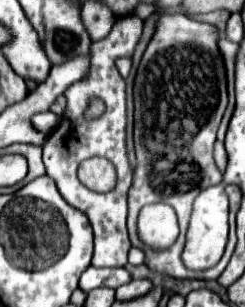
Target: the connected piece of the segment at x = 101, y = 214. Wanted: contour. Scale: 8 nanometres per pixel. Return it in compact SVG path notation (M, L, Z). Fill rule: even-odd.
M138 16L122 18L116 20L112 26L112 32L90 46L90 78L84 82L74 82L64 96L68 98L66 112L62 116L62 122L58 128L50 134L46 146L44 146L44 166L46 174L56 182L62 198L72 204L74 208L82 210L92 228L94 228L94 256L92 264L96 268L116 268L116 266L126 266L128 250L130 250L130 240L128 240L128 230L126 230L126 216L128 216L128 204L126 204L126 194L132 186L132 168L128 164L126 156L126 84L124 78L120 76L118 68L114 66L116 58L132 58L134 46L142 34L144 22ZM90 98L102 98L106 104L106 112L96 118L96 120L86 120L84 112L90 102ZM92 156L104 156L108 158L118 172L118 184L112 192L98 194L88 190L76 176L76 168L80 166L82 160L92 158Z

